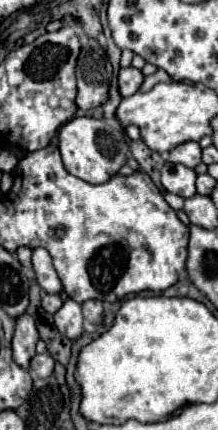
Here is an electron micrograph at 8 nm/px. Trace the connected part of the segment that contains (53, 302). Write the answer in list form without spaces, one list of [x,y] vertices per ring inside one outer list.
[[[42,293],[42,307],[44,307],[44,311],[48,311],[48,313],[56,313],[56,311],[60,309],[60,305],[62,305],[60,295]]]

